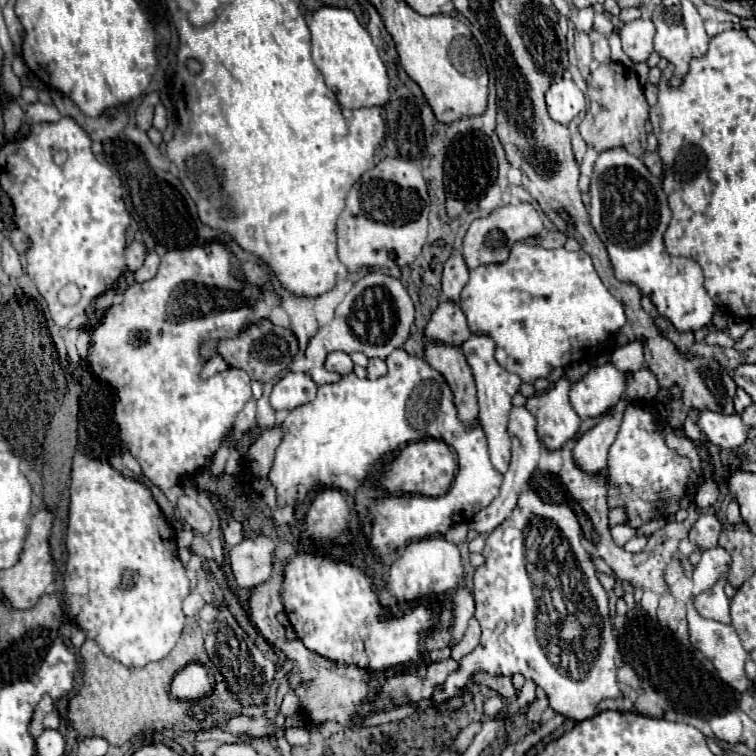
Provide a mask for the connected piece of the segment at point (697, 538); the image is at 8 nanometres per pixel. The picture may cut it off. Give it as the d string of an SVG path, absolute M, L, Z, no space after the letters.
M714 514L700 516L698 522L694 524L694 528L690 530L690 542L694 546L700 546L702 550L714 548L714 546L718 546L720 530L722 530L722 524L718 522L718 518Z

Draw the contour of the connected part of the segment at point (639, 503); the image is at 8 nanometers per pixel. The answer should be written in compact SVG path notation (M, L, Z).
M630 404L624 412L624 420L620 432L610 446L608 456L608 472L610 472L610 508L626 506L628 524L640 528L644 522L678 512L678 502L684 496L684 488L688 484L690 462L664 444L658 424L642 406Z

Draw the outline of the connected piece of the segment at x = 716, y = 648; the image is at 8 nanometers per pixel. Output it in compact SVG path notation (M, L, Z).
M688 604L688 632L690 632L692 646L696 650L700 650L714 664L718 676L726 684L730 684L738 692L744 692L750 686L750 680L744 674L744 662L748 658L748 652L744 652L744 648L740 644L740 638L730 624L722 624L722 622L716 622L716 620L706 620L696 612L696 608L692 604Z

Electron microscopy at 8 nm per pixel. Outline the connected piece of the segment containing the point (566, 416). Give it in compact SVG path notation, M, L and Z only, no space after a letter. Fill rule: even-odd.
M560 378L550 390L528 398L526 408L536 418L536 432L542 448L548 452L560 450L562 444L576 436L580 430L580 416L568 398L570 382Z

